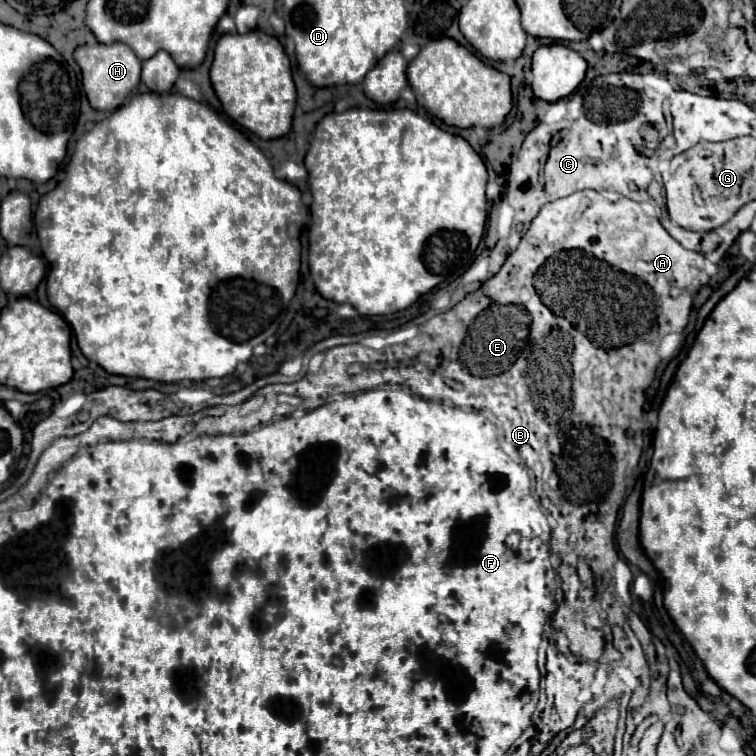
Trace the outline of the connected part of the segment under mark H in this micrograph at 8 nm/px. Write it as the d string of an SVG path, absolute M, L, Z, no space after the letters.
M124 43L80 45L74 49L74 61L80 65L82 87L92 109L116 111L140 83L140 59Z

